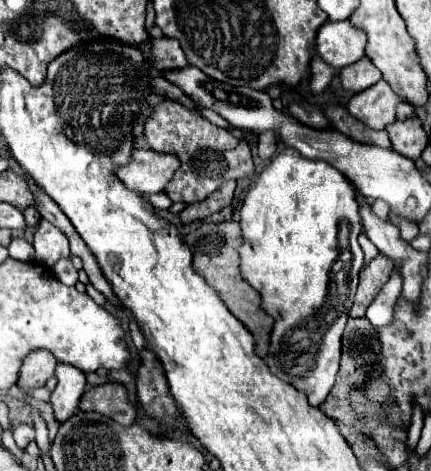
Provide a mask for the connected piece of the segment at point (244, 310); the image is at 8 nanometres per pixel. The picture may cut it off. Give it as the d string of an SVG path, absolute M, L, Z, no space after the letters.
M237 221L201 223L199 229L191 231L185 237L185 243L193 251L193 267L195 267L195 271L199 271L199 275L203 275L207 279L207 283L219 291L219 295L223 297L223 301L229 307L229 311L239 321L243 321L243 325L255 335L257 353L259 353L259 357L265 357L267 351L269 351L271 327L273 327L275 319L271 319L271 315L267 315L263 311L259 291L249 287L249 283L245 283L243 277L239 275L239 247L243 245L241 225Z

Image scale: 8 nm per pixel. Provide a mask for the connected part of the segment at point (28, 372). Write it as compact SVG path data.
M47 349L31 351L27 355L27 359L23 359L23 367L21 367L17 385L21 389L43 387L45 381L53 375L55 365L57 365L57 359L55 359L55 355L51 355L51 351L47 351Z

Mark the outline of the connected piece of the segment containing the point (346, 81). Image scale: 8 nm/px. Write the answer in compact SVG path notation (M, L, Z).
M363 57L357 63L343 67L339 71L339 79L341 79L341 87L345 91L361 93L361 91L369 89L371 85L375 85L381 79L381 73L367 57Z

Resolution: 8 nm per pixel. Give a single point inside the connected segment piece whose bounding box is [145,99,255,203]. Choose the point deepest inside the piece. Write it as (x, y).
(209, 155)

